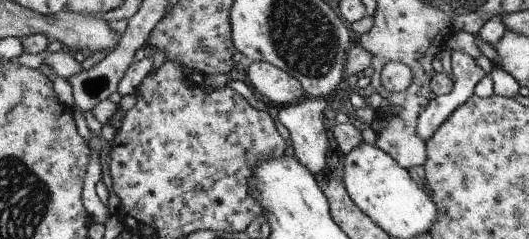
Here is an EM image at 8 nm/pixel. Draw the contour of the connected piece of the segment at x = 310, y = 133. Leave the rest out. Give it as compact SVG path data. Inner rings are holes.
M304 97L278 111L277 119L289 131L294 156L314 175L327 161L327 132L323 126L324 100Z

